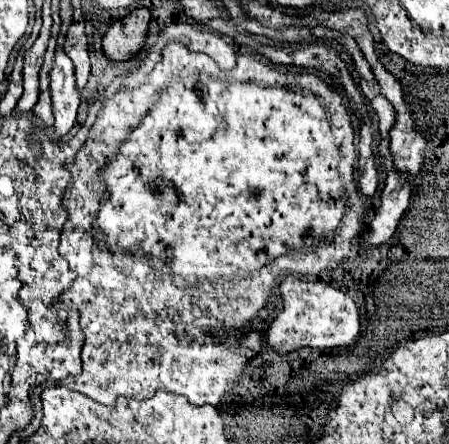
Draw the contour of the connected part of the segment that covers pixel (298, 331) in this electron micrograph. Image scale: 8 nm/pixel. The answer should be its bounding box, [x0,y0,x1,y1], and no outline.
[241,277,361,353]

